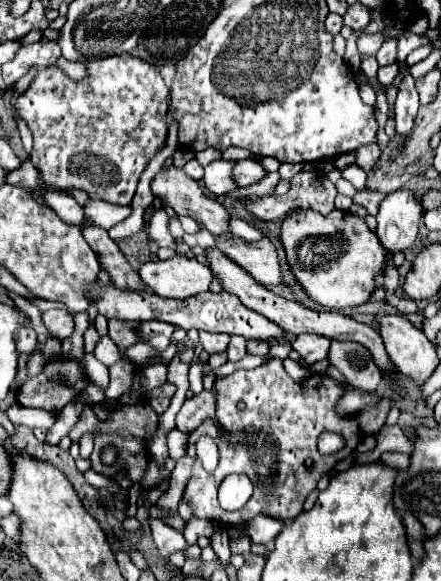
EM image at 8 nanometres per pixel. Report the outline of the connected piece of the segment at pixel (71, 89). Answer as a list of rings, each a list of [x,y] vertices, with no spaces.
[[[131,53],[89,61],[87,71],[87,81],[75,83],[57,65],[45,67],[33,79],[29,89],[17,97],[17,115],[33,133],[31,161],[39,169],[47,185],[79,187],[85,189],[91,199],[103,199],[115,205],[129,205],[147,163],[165,147],[169,89],[155,65]]]

